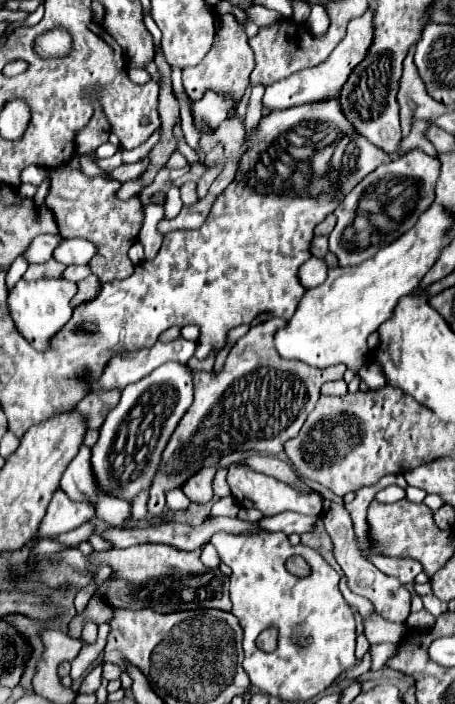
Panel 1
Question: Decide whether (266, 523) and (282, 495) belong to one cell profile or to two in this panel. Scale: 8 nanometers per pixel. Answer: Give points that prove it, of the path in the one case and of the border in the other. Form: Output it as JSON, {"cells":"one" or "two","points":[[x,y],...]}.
{"cells":"two","points":[[264,516],[276,515],[277,513],[283,513],[283,511],[294,511],[295,513],[302,513],[303,515],[310,515],[316,517]]}

